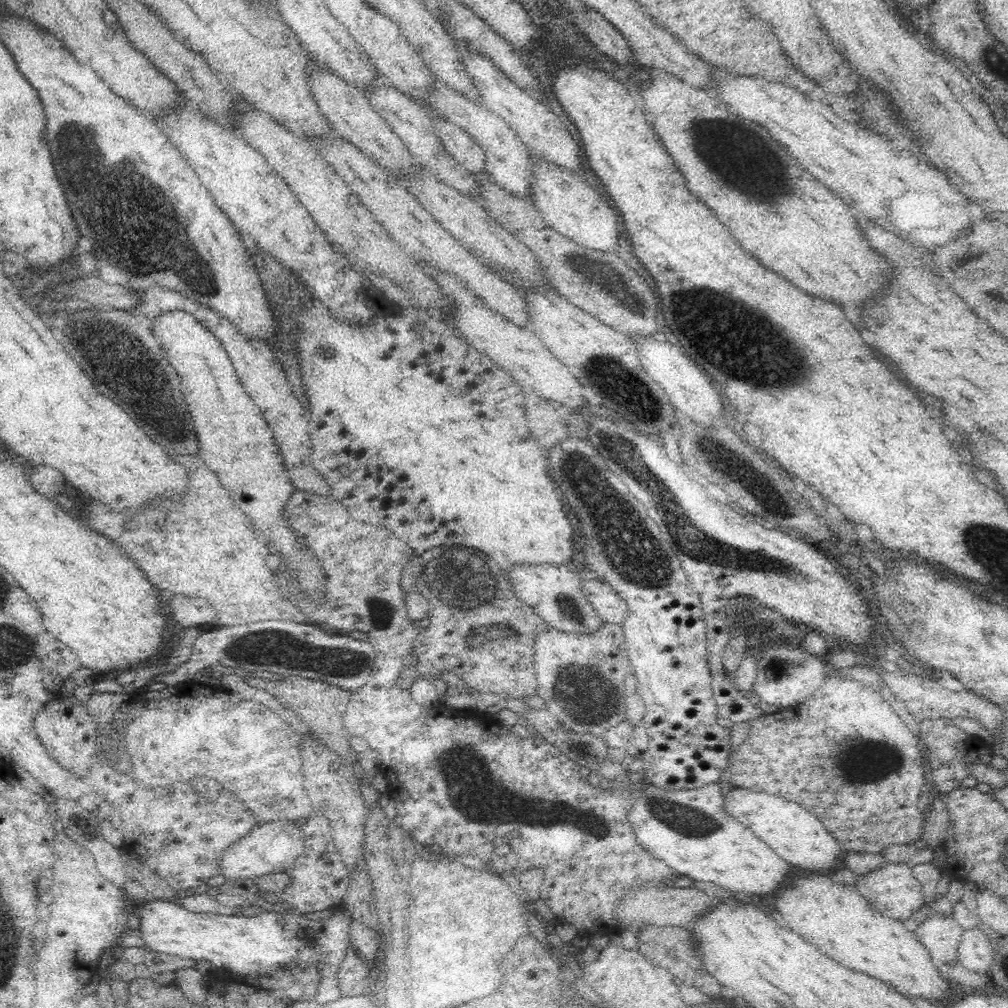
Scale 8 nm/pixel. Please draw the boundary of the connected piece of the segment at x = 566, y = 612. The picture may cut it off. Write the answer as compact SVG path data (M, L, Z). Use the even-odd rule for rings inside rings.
M520 564L520 566L512 566L505 574L510 578L512 590L517 592L518 599L521 598L526 603L532 602L537 605L536 614L557 631L566 634L590 634L595 633L606 623L596 614L593 606L586 601L586 596L583 593L583 580L579 576L578 567L573 565L533 566L532 564ZM538 605L540 611L538 611Z

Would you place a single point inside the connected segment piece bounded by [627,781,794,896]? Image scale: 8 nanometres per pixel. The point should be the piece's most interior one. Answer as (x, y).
(688, 829)

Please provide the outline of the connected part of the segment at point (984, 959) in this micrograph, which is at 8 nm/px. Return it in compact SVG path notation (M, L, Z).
M983 927L965 930L957 948L957 962L972 972L985 975L988 973L995 951Z

